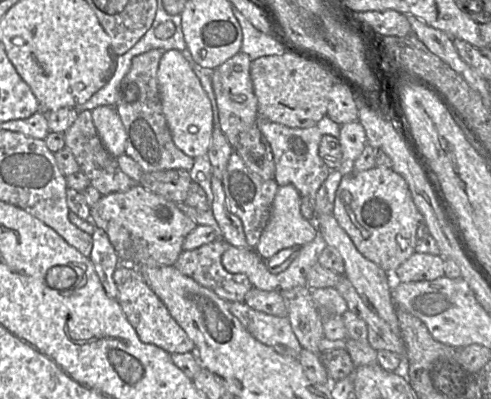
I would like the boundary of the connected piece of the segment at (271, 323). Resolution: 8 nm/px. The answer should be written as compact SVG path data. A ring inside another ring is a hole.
M244 301L230 302L231 313L261 343L283 356L298 359L302 346L293 332L288 317L278 317L249 307Z

